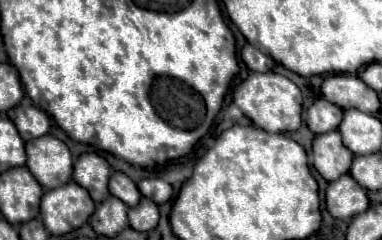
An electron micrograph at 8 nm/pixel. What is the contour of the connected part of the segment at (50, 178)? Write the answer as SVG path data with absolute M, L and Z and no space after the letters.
M52 134L26 142L28 170L44 188L58 188L72 178L72 154L68 146Z

